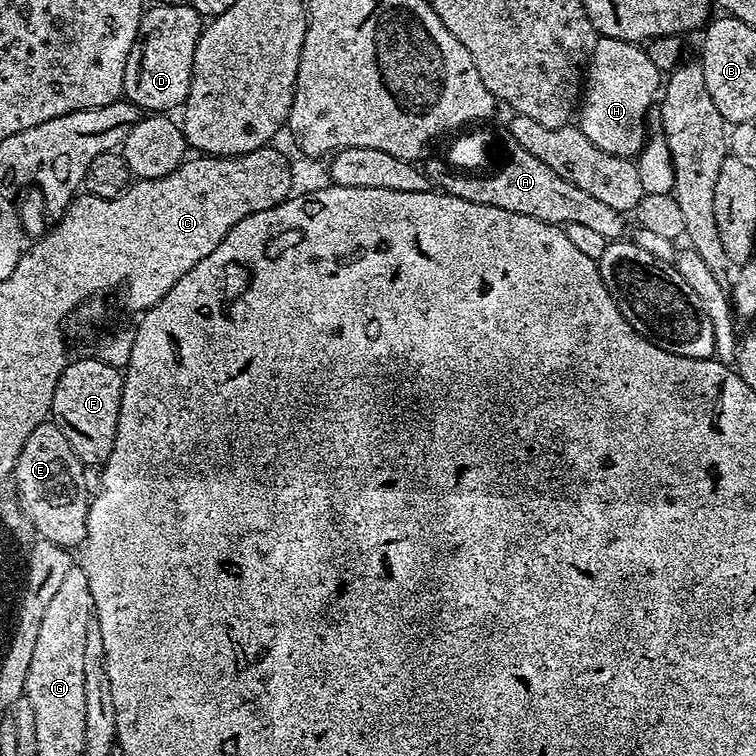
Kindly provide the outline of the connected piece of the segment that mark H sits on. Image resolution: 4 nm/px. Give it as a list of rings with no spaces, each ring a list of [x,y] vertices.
[[[599,37],[585,71],[580,106],[582,118],[578,120],[578,127],[607,153],[635,157],[645,143],[644,126],[661,84],[662,74],[643,47],[620,39]]]

